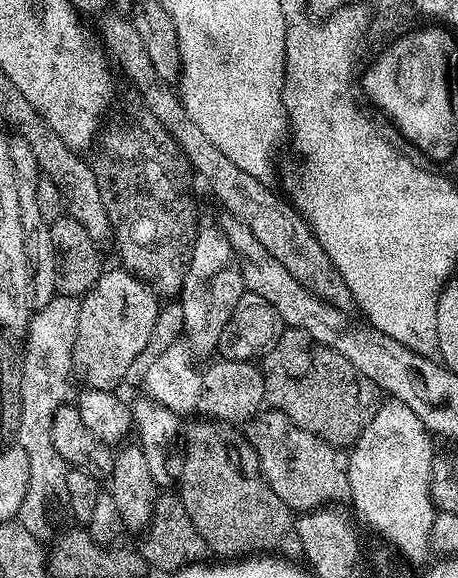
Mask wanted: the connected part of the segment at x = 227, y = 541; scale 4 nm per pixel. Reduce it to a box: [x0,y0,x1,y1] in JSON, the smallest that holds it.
[177,420,301,560]

